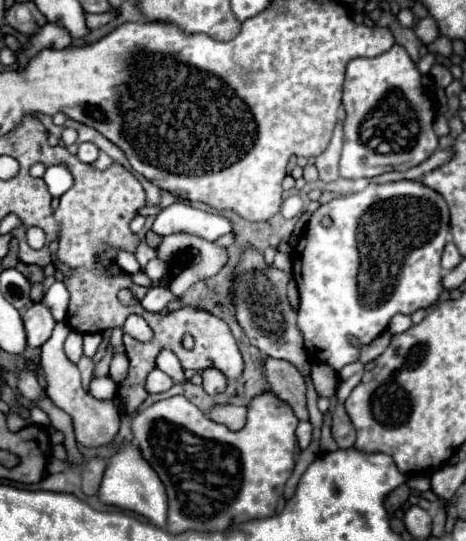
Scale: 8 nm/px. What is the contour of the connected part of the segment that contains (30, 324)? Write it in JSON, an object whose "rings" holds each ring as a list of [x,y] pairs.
{"rings":[[[42,302],[32,304],[32,306],[24,312],[22,322],[24,322],[26,344],[28,344],[28,346],[42,346],[42,344],[50,338],[54,326],[56,326],[56,320],[52,318],[50,310],[48,310]]]}

